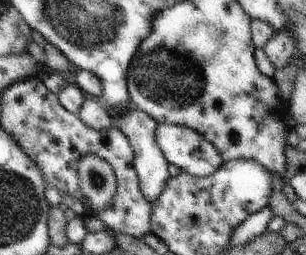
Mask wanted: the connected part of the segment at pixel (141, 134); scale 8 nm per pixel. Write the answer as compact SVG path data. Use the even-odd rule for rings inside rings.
M132 100L126 104L126 108L118 116L114 116L114 114L109 115L112 118L112 127L118 127L128 137L133 148L134 168L136 168L138 180L140 180L142 194L146 196L148 202L154 202L162 194L162 190L166 186L166 180L170 177L168 172L170 163L166 160L160 146L156 144L156 128L160 124L153 118L150 118L146 112L136 108L136 104Z

